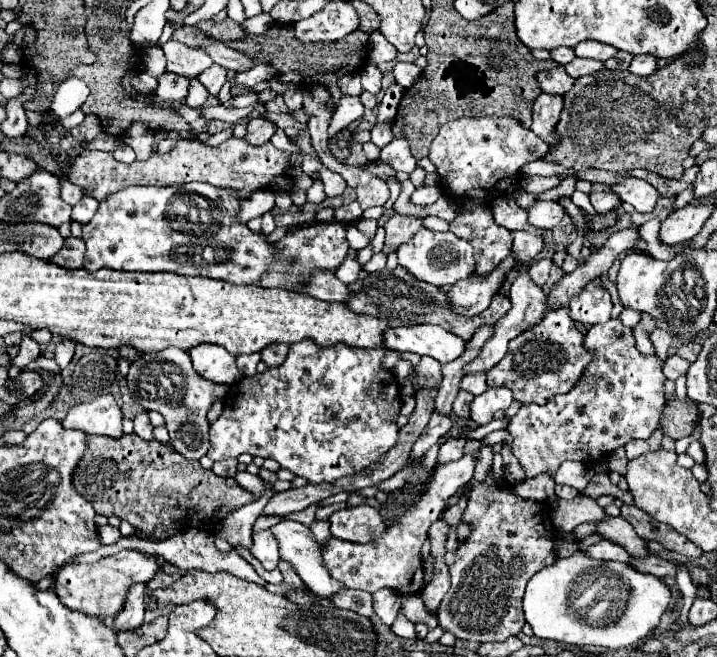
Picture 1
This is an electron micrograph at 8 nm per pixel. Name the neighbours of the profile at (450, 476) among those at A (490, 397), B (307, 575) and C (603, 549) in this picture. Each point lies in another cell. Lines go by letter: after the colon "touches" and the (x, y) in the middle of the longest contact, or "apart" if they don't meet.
A: apart
B: touches (326, 569)
C: apart

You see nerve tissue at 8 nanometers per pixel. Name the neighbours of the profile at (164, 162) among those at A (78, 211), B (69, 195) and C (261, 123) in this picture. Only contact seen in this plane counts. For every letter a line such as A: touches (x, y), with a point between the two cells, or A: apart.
A: touches (93, 197)
B: touches (77, 185)
C: touches (253, 144)

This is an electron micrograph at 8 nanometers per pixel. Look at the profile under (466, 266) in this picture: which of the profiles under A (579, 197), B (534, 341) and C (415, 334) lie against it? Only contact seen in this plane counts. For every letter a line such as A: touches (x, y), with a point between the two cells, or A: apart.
A: apart
B: apart
C: apart

